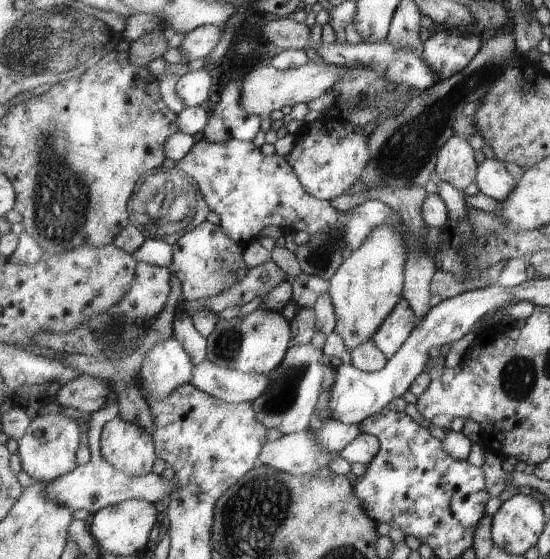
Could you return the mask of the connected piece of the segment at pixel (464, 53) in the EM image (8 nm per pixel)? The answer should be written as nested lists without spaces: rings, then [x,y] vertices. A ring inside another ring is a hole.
[[[442,28],[424,42],[421,53],[437,76],[438,83],[465,70],[482,47],[479,36],[461,35],[456,30]]]

